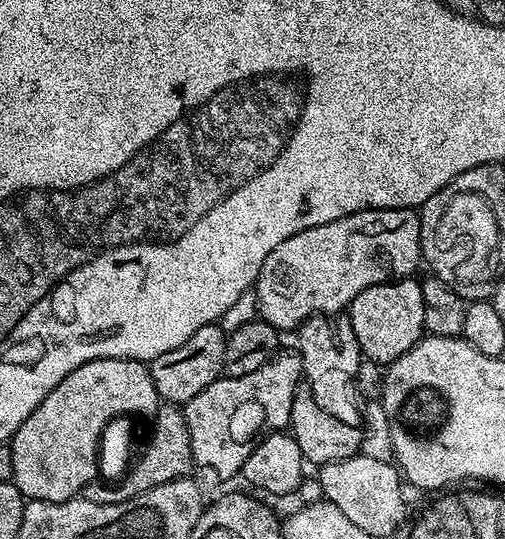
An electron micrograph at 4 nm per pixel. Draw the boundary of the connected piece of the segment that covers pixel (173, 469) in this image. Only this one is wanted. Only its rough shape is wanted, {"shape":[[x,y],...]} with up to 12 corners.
{"shape":[[159,406],[142,456],[118,481],[84,485],[100,505],[195,470],[183,408]]}

